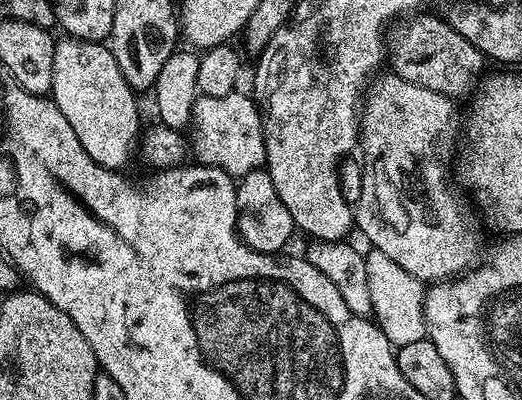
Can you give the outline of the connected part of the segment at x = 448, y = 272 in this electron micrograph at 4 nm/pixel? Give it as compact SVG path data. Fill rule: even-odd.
M382 72L371 81L360 111L360 154L362 150L366 171L362 174L358 202L356 198L352 206L354 226L373 249L384 252L425 284L453 280L467 273L479 261L478 253L482 250L482 234L477 224L462 211L461 200L450 191L454 141L459 141L464 126L458 106L455 99L432 92L432 88L420 88L408 84L399 74Z

